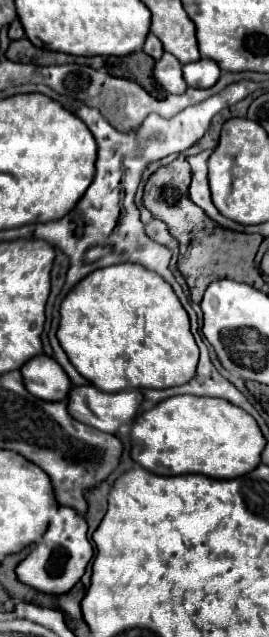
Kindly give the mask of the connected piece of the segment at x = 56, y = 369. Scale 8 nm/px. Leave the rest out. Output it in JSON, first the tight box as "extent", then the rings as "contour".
{"extent":[20,354,72,402],"contour":[[[46,354],[32,358],[20,372],[26,388],[30,394],[36,394],[36,398],[44,398],[46,402],[62,402],[68,398],[72,382],[54,358]]]}

